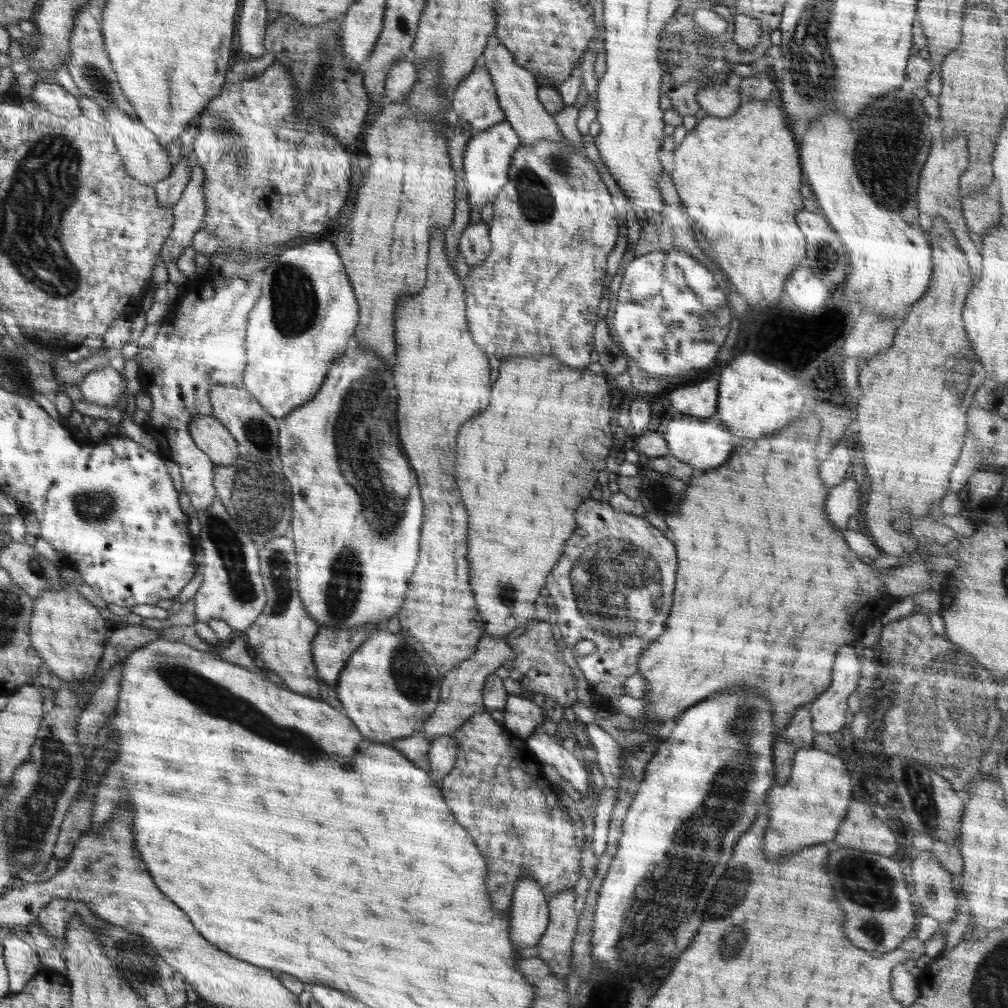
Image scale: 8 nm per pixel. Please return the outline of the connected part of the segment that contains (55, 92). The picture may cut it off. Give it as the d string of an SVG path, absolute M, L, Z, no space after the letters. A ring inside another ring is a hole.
M36 83L30 96L39 109L48 109L48 112L56 116L72 117L82 114L78 107L79 99L56 83Z

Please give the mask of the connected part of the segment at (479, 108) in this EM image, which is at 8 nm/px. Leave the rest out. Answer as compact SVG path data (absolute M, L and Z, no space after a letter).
M474 67L473 71L454 88L451 95L450 106L460 119L468 121L474 134L505 121L504 111L500 108L494 83L486 67Z

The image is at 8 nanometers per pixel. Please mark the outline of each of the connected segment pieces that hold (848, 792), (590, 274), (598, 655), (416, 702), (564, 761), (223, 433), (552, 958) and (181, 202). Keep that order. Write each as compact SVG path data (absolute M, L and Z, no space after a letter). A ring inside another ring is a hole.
M812 746L796 751L789 783L782 786L775 784L769 791L767 798L764 811L769 816L769 821L766 838L764 838L764 852L770 858L774 856L774 860L776 860L780 856L786 856L786 852L796 852L804 846L822 844L822 842L828 842L836 836L838 827L845 819L848 804L852 799L852 780L841 757Z
M566 138L561 142L539 140L516 149L508 170L508 183L493 202L490 254L482 264L469 270L463 282L471 337L489 358L552 354L573 369L584 369L591 363L606 257L619 236L617 211L600 175L585 152Z
M590 498L586 502L582 502L582 506L578 506L578 514L576 514L576 524L578 528L572 534L572 538L564 544L564 556L558 560L558 564L554 566L550 578L546 578L545 587L548 589L549 596L554 599L556 606L556 614L552 617L555 625L557 636L563 639L567 650L571 654L571 660L578 666L580 672L584 674L586 682L588 682L588 690L592 693L596 703L598 703L600 714L603 716L609 712L614 712L614 705L620 696L625 694L625 681L628 677L636 675L638 672L638 659L640 654L650 647L650 643L654 643L664 630L664 622L670 616L670 604L672 604L672 590L674 590L674 578L676 578L676 550L670 542L670 538L666 536L659 528L651 525L646 518L630 514L624 511L618 511L607 502L597 501ZM580 640L591 640L596 645L596 650L588 656L580 656L574 650L576 643Z
M385 627L374 630L367 638L367 642L352 654L338 678L336 691L342 704L342 711L346 710L348 718L356 724L356 728L362 732L364 738L390 744L394 739L407 737L423 730L423 724L438 705L441 680L434 660L430 658L424 647L420 646L417 638L388 632Z
M542 723L526 738L526 743L539 761L556 768L556 772L569 782L574 790L578 790L580 794L588 794L591 779L583 767L584 759L572 752L563 741L545 733Z
M212 415L193 416L187 424L194 445L205 452L216 465L232 464L240 447L233 434Z
M572 888L549 898L550 921L537 944L539 957L564 982L571 970L572 940L580 917L574 911L575 896Z
M193 166L191 178L185 186L181 198L171 208L173 210L173 226L169 236L162 245L160 257L167 264L191 246L198 230L203 229L204 208L204 174L202 168Z

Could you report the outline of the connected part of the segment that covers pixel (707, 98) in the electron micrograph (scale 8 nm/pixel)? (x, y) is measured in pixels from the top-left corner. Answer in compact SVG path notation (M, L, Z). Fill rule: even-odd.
M727 83L707 86L698 91L698 104L711 117L728 118L743 103L742 94L732 89Z

